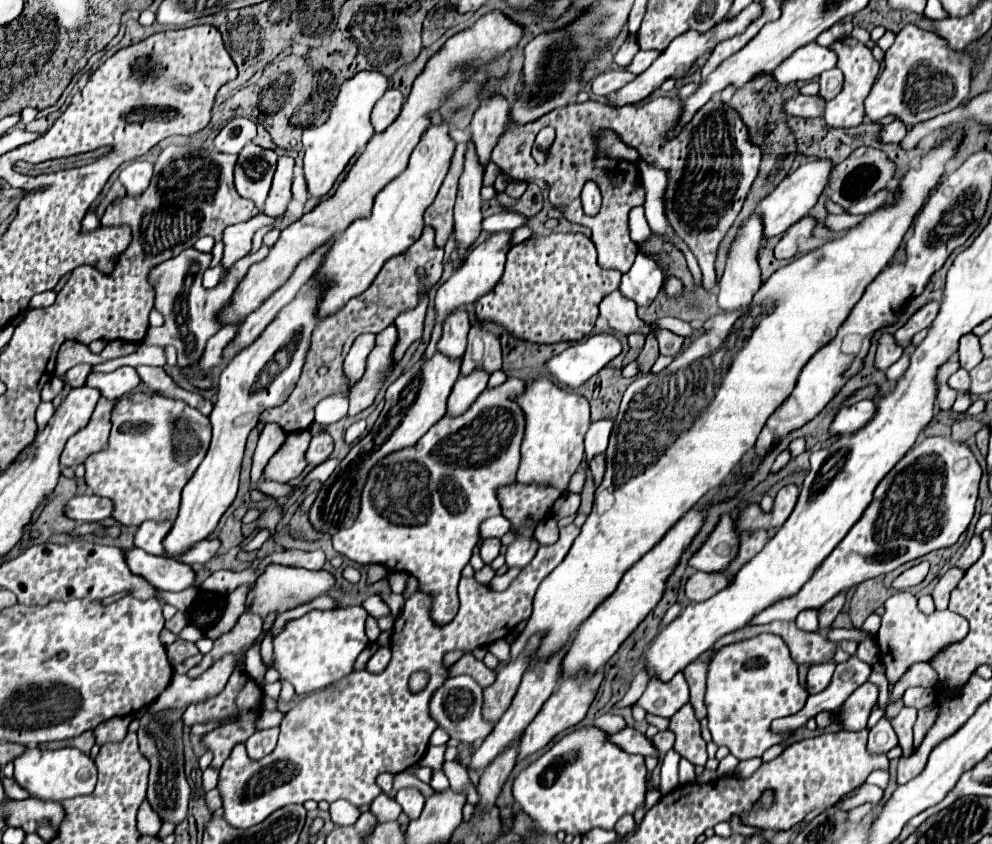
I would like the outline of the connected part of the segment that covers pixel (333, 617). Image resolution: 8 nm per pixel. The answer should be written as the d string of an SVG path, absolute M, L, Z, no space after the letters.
M344 607L326 611L312 609L300 619L290 619L284 629L272 637L272 667L280 673L282 679L294 685L298 695L308 695L328 687L334 681L340 681L352 671L358 655L370 643L364 633L366 617L368 613L364 607Z

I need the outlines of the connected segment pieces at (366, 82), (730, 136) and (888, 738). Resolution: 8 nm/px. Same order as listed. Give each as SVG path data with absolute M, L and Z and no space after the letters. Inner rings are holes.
M360 71L354 77L346 79L334 101L330 103L328 119L318 127L304 129L304 177L308 183L308 193L314 197L322 197L330 191L338 175L344 171L348 161L366 147L368 139L374 135L374 127L370 123L370 113L374 103L388 91L390 77L380 71Z
M658 97L642 107L608 107L608 103L586 101L570 103L560 109L546 113L544 117L526 123L524 127L508 129L500 143L492 149L492 161L502 173L510 175L512 181L538 179L542 165L532 157L532 143L540 129L554 127L558 135L558 157L556 163L544 165L544 181L550 186L548 200L551 205L574 223L582 223L592 229L592 241L598 251L598 263L606 269L618 269L626 273L636 257L636 243L628 233L628 211L634 205L644 203L644 187L640 187L640 173L636 163L612 159L594 147L594 133L598 129L614 129L624 143L638 149L640 159L662 167L670 173L674 183L668 183L666 191L666 215L676 235L690 247L702 272L701 286L713 292L717 286L716 251L728 229L734 225L748 189L752 187L758 167L762 161L762 147L750 141L750 129L742 121L736 109L722 103L720 97L712 97L690 123L686 123L678 135L670 137L680 123L682 99ZM586 179L596 179L602 191L602 209L598 215L584 215L580 189Z
M880 719L876 727L870 729L870 739L868 739L868 751L874 755L878 753L888 753L894 745L898 743L898 737L890 725L888 719Z

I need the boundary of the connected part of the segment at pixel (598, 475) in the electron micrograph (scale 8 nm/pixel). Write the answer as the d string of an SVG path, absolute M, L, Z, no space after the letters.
M596 455L590 461L590 471L594 477L594 487L598 487L602 483L602 471L604 471L604 455Z

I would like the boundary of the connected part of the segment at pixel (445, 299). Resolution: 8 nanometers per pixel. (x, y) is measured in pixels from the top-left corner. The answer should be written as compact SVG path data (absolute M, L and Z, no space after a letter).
M500 231L500 233L494 233L488 241L480 243L468 257L466 261L452 273L452 277L442 283L438 287L438 293L436 293L436 323L434 323L434 329L432 329L432 339L424 351L424 359L432 359L432 355L436 353L436 345L440 341L440 331L442 331L442 325L444 325L444 319L448 315L452 315L454 309L460 309L460 307L468 307L472 305L476 299L480 299L482 295L486 295L496 283L498 279L502 277L502 271L504 271L504 263L506 263L506 253L510 249L510 231Z

